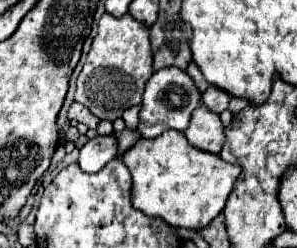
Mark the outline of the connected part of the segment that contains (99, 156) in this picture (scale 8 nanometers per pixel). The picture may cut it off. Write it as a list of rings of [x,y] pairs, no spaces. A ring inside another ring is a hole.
[[[113,135],[109,137],[95,137],[91,141],[87,141],[81,149],[79,149],[79,167],[85,173],[97,173],[101,171],[111,159],[117,157],[117,141],[113,139]]]

